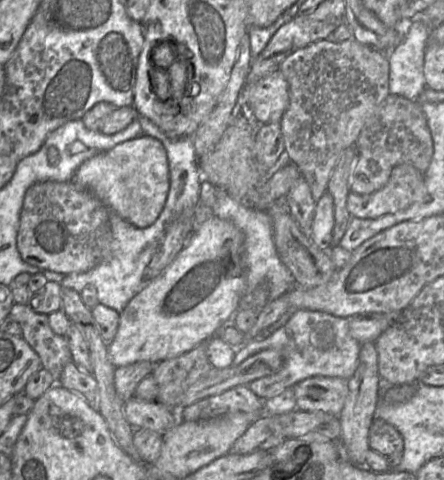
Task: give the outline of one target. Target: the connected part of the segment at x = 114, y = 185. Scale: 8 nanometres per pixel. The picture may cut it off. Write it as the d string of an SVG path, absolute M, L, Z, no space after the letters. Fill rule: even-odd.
M140 135L99 153L82 163L72 179L118 215L137 228L150 226L161 213L169 191L169 165L164 145Z

